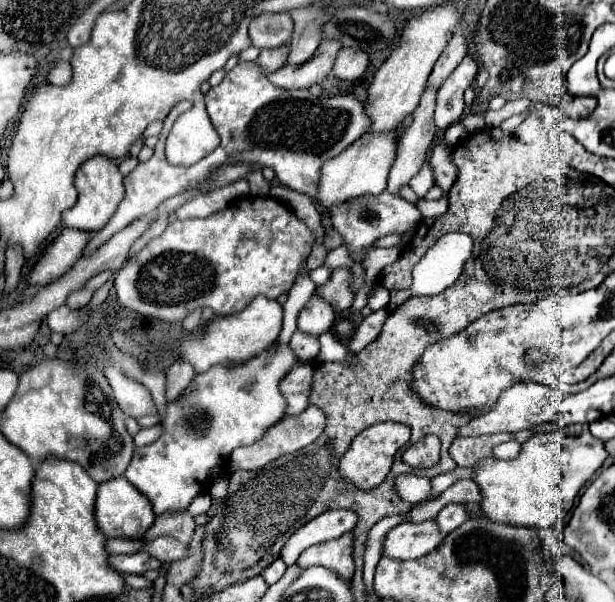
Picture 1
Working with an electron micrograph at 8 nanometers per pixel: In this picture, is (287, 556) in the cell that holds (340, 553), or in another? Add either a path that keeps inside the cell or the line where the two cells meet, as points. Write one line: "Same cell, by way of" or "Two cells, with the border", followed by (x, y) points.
Two cells, with the border (295, 564), (298, 557), (303, 552), (306, 552), (306, 549), (314, 545), (326, 544), (328, 541), (339, 540), (346, 533), (353, 532)

